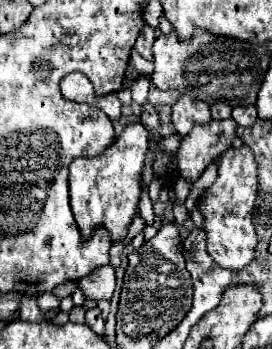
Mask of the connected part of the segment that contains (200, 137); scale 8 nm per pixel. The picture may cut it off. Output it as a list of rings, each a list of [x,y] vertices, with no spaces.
[[[232,118],[196,124],[192,132],[182,138],[176,154],[180,176],[188,182],[194,182],[216,156],[224,154],[232,146],[234,136],[236,122]]]

